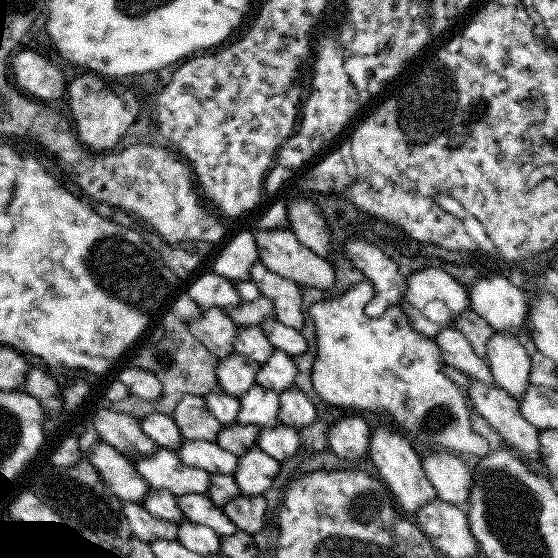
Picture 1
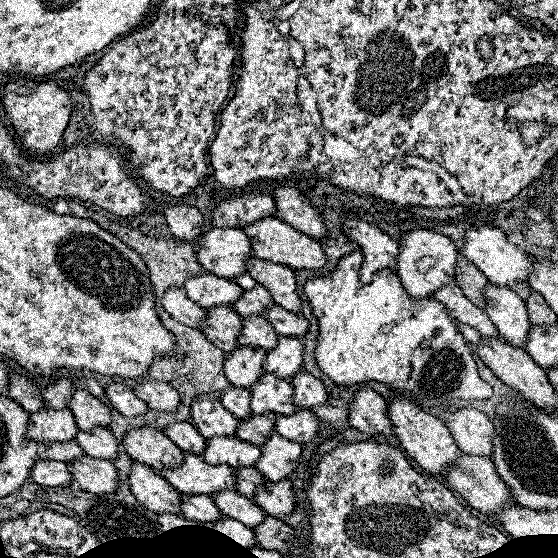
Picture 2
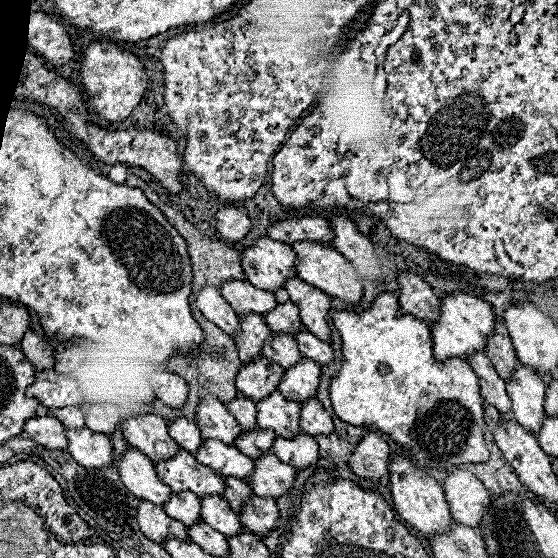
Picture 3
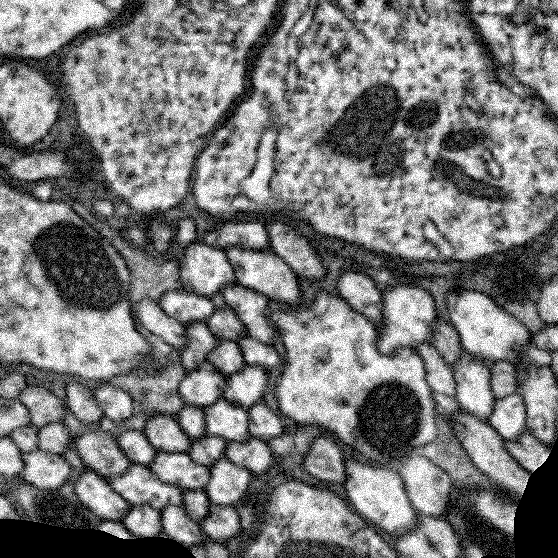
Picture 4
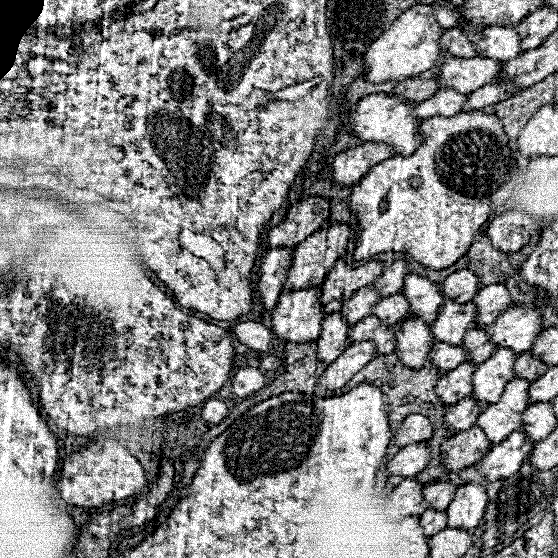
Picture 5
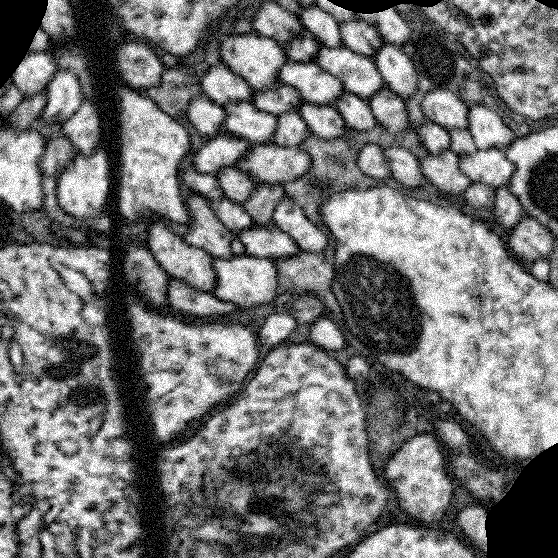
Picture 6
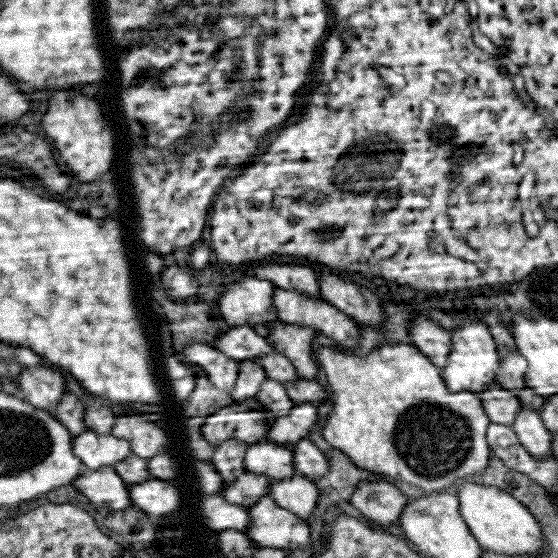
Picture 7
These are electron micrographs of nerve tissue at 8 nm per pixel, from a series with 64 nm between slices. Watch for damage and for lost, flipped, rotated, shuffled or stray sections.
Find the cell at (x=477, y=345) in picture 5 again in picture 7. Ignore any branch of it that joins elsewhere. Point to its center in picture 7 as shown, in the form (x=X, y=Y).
(x=245, y=490)

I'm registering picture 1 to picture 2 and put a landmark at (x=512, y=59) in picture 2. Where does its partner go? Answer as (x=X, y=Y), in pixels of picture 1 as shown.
(x=557, y=121)

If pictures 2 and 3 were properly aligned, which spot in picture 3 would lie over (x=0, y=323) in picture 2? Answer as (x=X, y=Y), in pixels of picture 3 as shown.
(x=26, y=271)

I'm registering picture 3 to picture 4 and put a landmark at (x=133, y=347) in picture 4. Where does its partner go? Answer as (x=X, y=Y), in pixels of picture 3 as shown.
(x=197, y=339)

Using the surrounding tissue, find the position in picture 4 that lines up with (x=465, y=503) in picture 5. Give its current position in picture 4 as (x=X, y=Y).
(x=57, y=470)

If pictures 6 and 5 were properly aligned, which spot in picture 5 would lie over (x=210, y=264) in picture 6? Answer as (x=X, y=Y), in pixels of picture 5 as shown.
(x=318, y=277)

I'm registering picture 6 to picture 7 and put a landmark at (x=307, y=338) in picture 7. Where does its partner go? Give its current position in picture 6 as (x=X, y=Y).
(x=187, y=228)

